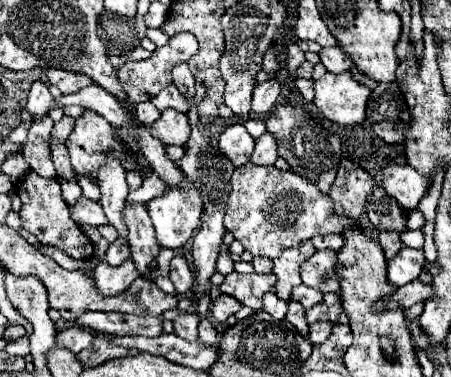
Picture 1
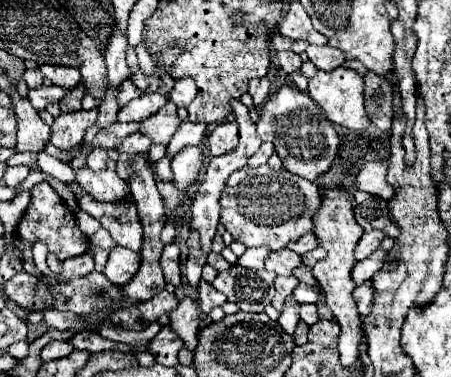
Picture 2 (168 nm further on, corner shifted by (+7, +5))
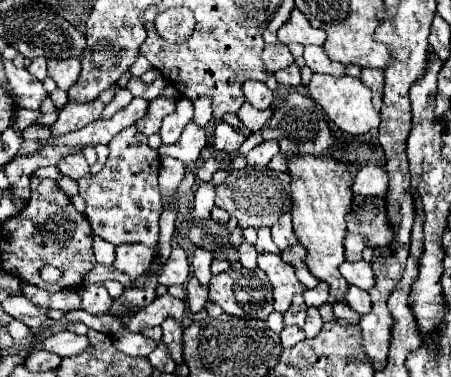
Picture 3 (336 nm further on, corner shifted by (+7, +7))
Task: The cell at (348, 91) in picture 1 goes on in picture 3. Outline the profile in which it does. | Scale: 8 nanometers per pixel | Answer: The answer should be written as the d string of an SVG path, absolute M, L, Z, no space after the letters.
M314 73L312 81L308 85L308 95L322 105L322 109L326 111L328 119L342 131L350 133L350 135L360 135L360 133L368 133L370 129L376 129L380 125L380 113L376 113L376 109L372 107L372 93L370 89L356 77L332 77L332 75L320 75Z

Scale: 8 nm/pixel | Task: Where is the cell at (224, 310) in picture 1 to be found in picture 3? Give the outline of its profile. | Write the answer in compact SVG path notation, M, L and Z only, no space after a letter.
M190 277L186 283L188 289L188 307L192 313L204 311L204 307L210 303L210 289L208 285L202 285L200 281L196 281L196 277Z

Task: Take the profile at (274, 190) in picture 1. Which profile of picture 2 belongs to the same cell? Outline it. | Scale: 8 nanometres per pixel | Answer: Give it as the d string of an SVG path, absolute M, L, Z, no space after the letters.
M246 165L230 175L220 205L220 223L238 243L244 243L246 247L266 245L272 251L278 251L314 229L312 217L320 207L320 193L318 185L286 169L270 169L268 165L252 169Z

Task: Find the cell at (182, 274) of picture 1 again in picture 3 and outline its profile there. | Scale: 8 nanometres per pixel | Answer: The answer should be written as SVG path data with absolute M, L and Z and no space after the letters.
M174 247L172 255L164 263L160 271L160 283L170 287L170 285L184 285L188 279L190 267L188 267L188 257L182 247Z

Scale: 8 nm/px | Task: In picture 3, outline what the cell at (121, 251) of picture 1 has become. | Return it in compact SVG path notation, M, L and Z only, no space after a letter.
M134 125L120 131L108 143L110 155L102 171L92 181L80 181L80 195L86 201L86 219L96 235L112 245L142 243L156 247L158 243L158 219L162 213L158 191L158 151L148 147L148 139Z

